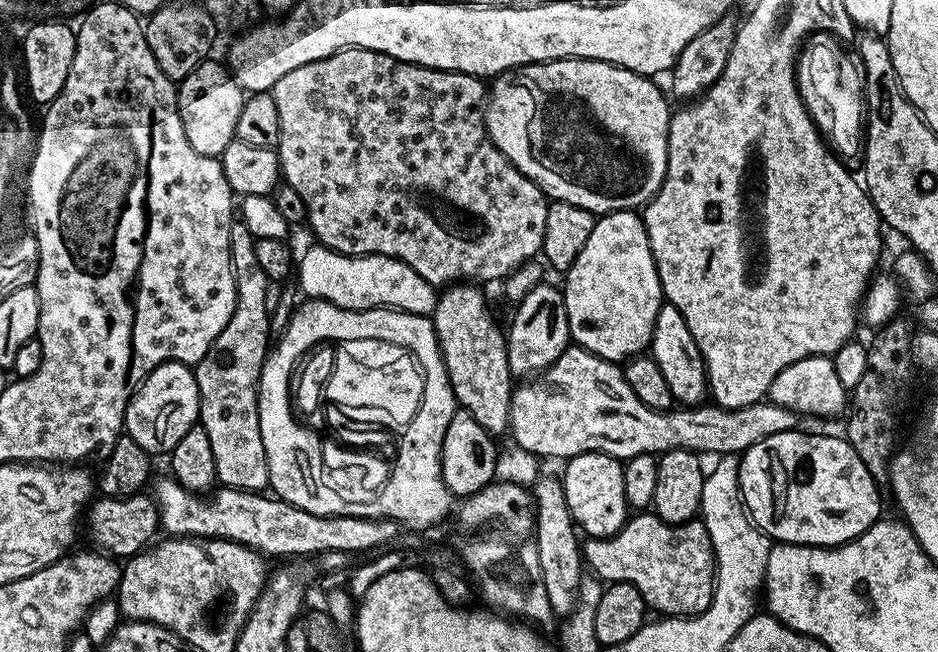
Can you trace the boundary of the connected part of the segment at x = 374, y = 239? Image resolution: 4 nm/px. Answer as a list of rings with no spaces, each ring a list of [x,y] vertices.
[[[344,48],[330,58],[322,58],[318,62],[298,66],[298,70],[290,70],[286,78],[278,78],[271,93],[278,106],[280,123],[280,143],[274,149],[280,161],[280,175],[283,183],[293,187],[298,192],[298,198],[305,203],[307,227],[312,227],[313,234],[320,239],[317,241],[323,247],[347,256],[393,256],[406,262],[406,266],[418,270],[426,282],[437,286],[480,280],[500,282],[523,266],[525,261],[541,255],[549,197],[534,181],[523,176],[488,137],[488,131],[484,129],[486,84],[481,77],[423,68],[365,48]]]

